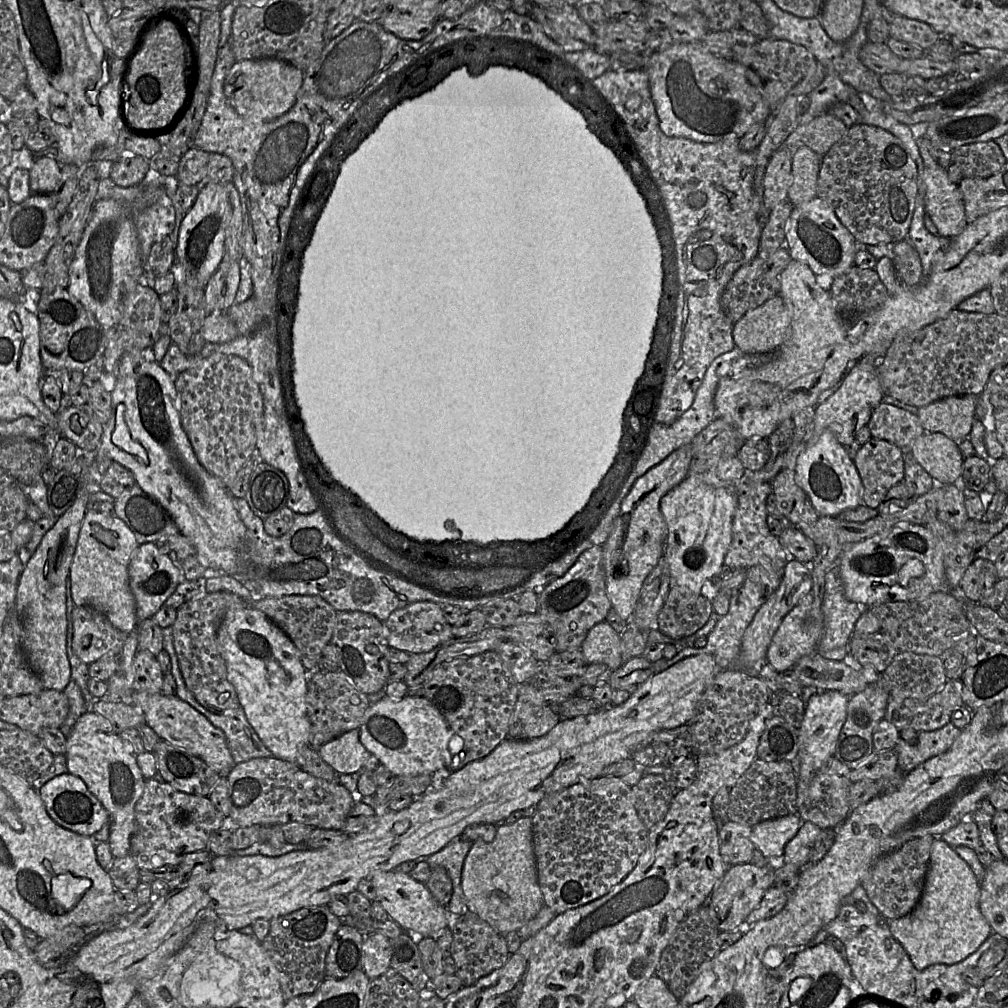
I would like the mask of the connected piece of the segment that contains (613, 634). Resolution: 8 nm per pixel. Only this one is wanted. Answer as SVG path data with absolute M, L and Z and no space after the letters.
M606 622L590 629L580 651L587 664L604 664L612 670L617 670L623 664L621 634Z

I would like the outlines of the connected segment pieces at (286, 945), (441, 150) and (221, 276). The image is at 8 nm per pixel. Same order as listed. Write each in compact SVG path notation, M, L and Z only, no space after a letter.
M327 905L304 907L270 920L270 930L261 942L278 973L285 1002L293 997L313 993L325 975L326 955L342 920Z
M462 67L462 68L460 68L460 69L459 69L459 70L456 70L456 71L454 71L454 72L452 72L452 73L451 73L451 74L450 74L450 75L449 75L449 76L448 76L448 77L447 77L447 78L446 78L446 79L445 79L445 80L444 80L444 81L443 81L443 82L442 82L442 83L440 83L440 84L439 84L439 85L438 85L438 86L436 86L436 88L434 88L434 89L433 89L433 90L432 90L432 91L430 91L430 92L427 92L427 93L425 93L425 94L424 94L424 95L422 95L422 96L420 96L420 97L418 97L418 98L416 98L416 99L412 99L412 100L410 100L410 101L406 101L406 102L404 102L404 103L403 103L403 104L402 104L402 105L400 105L400 106L398 106L398 107L397 107L397 108L395 108L395 109L394 109L394 110L392 110L392 111L390 111L390 112L389 112L389 113L388 113L388 114L387 114L387 115L386 115L386 117L385 117L385 118L384 118L384 119L383 119L383 121L382 121L382 122L381 122L381 123L380 123L380 125L379 125L379 126L378 126L378 128L377 128L377 130L376 130L376 131L375 131L375 132L374 132L374 133L373 133L373 134L371 134L371 135L370 135L370 136L369 136L369 137L368 137L368 138L366 138L366 139L365 139L365 140L364 140L364 142L363 142L363 143L362 143L362 144L361 144L361 145L360 145L360 147L359 147L359 148L358 148L358 150L357 150L357 151L356 151L356 152L354 152L354 153L353 153L353 154L352 154L352 155L351 155L351 156L349 156L349 157L348 157L348 158L347 158L347 159L346 159L346 161L345 161L345 162L344 162L344 163L343 163L343 165L342 165L342 168L341 168L341 172L340 172L340 175L339 175L339 177L338 177L338 179L337 179L337 181L336 181L336 184L335 184L335 187L334 187L334 189L333 189L333 191L332 191L332 194L331 194L331 196L330 196L330 198L329 198L329 201L328 201L328 203L327 203L327 205L326 205L326 207L325 207L325 209L324 209L324 211L323 211L323 213L322 213L322 215L321 215L321 217L320 217L320 219L319 219L319 221L318 221L318 223L317 223L317 226L316 226L316 228L315 228L315 232L314 232L314 235L313 235L313 238L312 238L312 241L311 241L311 243L310 243L310 245L309 245L309 247L308 247L308 248L307 248L307 250L306 250L306 252L305 252L305 257L304 257L304 263L303 263L303 270L302 270L302 273L301 273L301 278L300 278L300 287L299 287L299 301L298 301L298 307L297 307L297 312L296 312L296 316L295 316L295 321L294 321L294 325L293 325L293 352L294 352L294 359L295 359L295 370L294 370L294 382L295 382L295 395L296 395L296 399L297 399L297 402L298 402L298 405L299 405L299 407L300 407L300 410L301 410L301 416L302 416L302 418L303 418L303 420L304 420L304 422L305 422L305 429L306 429L306 432L307 432L307 433L308 433L308 435L309 435L309 437L310 437L310 439L311 439L311 441L312 441L312 443L313 443L313 446L314 446L314 449L315 449L315 451L316 451L316 453L317 453L317 454L318 454L318 456L319 456L319 457L320 457L320 459L321 459L321 460L322 460L322 462L323 462L323 463L324 463L324 465L325 465L325 466L326 466L326 468L327 468L327 469L328 469L328 470L329 470L329 471L330 471L330 473L331 473L331 474L332 474L332 476L333 476L333 477L334 477L334 479L336 479L336 480L337 480L337 481L338 481L338 482L340 482L340 483L341 483L341 484L342 484L342 485L343 485L343 486L345 486L345 487L347 487L347 488L348 488L348 489L350 489L350 490L351 490L351 491L353 491L353 492L354 492L354 493L356 493L356 494L357 494L357 495L358 495L358 496L359 496L359 497L360 497L360 498L361 498L361 499L362 499L362 500L363 500L363 502L364 502L364 503L366 503L366 504L367 504L367 505L368 505L368 506L369 506L369 507L370 507L370 508L371 508L371 509L372 509L372 510L373 510L373 511L374 511L374 512L376 512L376 513L377 513L377 514L378 514L378 515L379 515L379 516L380 516L380 517L381 517L381 518L382 518L382 519L383 519L383 520L384 520L384 521L385 521L385 522L386 522L386 523L387 523L387 524L388 524L388 525L389 525L389 526L390 526L390 527L392 527L392 528L393 528L393 529L395 529L395 530L397 530L397 531L400 531L400 532L402 532L402 533L404 533L404 534L406 534L406 535L407 535L407 536L410 536L410 537L412 537L412 538L414 538L414 539L417 539L417 540L434 540L434 541L443 541L443 540L458 540L458 539L461 539L461 540L463 540L463 541L475 541L475 542L477 542L477 543L480 543L480 544L486 544L486 543L489 543L489 542L491 542L491 541L494 541L494 540L524 540L524 541L533 541L533 540L536 540L536 539L540 539L540 538L545 538L545 537L547 537L547 536L549 536L549 535L551 535L551 534L553 534L553 533L554 533L554 532L556 532L556 531L558 531L558 530L559 530L559 529L561 529L561 528L562 528L562 527L563 527L563 526L564 526L564 525L565 525L565 524L566 524L566 523L567 523L567 522L568 522L568 521L569 521L569 519L570 519L570 518L571 518L571 517L572 517L572 516L573 516L573 515L574 515L574 514L576 514L576 513L577 513L577 512L579 512L579 511L580 511L580 510L581 510L581 509L582 509L582 508L583 508L583 507L584 507L584 506L585 506L585 505L586 505L586 503L587 503L587 501L588 501L588 499L589 499L589 497L590 497L590 495L591 495L591 493L592 493L592 491L593 491L593 490L594 490L594 489L595 489L595 488L596 488L596 487L597 487L597 486L598 486L598 484L599 484L599 482L600 482L600 481L601 481L601 479L602 479L602 478L603 478L603 476L604 476L604 475L605 475L605 473L606 473L606 472L607 472L607 470L608 470L608 468L609 468L609 467L610 467L610 465L611 465L611 463L612 463L612 461L613 461L613 458L614 458L614 456L615 456L615 454L616 454L616 452L617 452L617 449L618 449L618 443L619 443L619 439L620 439L620 435L621 435L621 428L622 428L622 412L623 412L623 410L624 410L624 408L625 408L625 406L626 406L626 403L627 403L627 401L628 401L628 399L629 399L629 397L630 397L630 395L631 395L631 393L632 393L632 390L633 390L633 387L634 387L634 384L635 384L635 382L636 382L636 380L637 380L637 379L638 379L638 378L639 378L639 376L640 376L640 375L641 375L641 373L642 373L642 372L643 372L643 369L644 369L644 365L645 365L645 360L646 360L646 358L647 358L647 354L648 354L648 352L649 352L649 349L650 349L650 345L651 345L651 339L652 339L652 333L653 333L653 328L654 328L654 325L655 325L655 322L656 322L656 319L657 319L657 315L658 315L658 303L659 303L659 298L660 298L660 295L661 295L661 283L662 283L662 266L661 266L661 259L662 259L662 257L661 257L661 247L660 247L660 244L659 244L659 241L658 241L658 238L657 238L657 235L656 235L656 232L655 232L655 228L654 228L654 227L653 227L653 224L652 224L652 221L651 221L651 218L650 218L650 216L649 216L649 214L648 214L648 212L647 212L647 210L646 210L646 207L645 207L645 203L644 203L644 201L643 201L643 199L642 199L642 197L641 197L641 196L640 196L640 195L639 195L639 193L638 193L638 191L637 191L637 189L636 189L636 187L635 187L635 186L634 186L634 184L633 184L633 183L632 183L632 181L631 181L631 179L630 179L630 177L629 177L629 175L628 175L628 174L627 174L627 173L626 173L626 172L625 172L625 170L624 170L624 168L623 168L623 167L622 167L622 165L621 165L621 164L620 164L620 162L619 162L619 161L618 161L618 159L617 159L617 158L616 158L616 157L615 157L615 155L614 155L614 153L613 153L613 152L612 152L612 151L611 151L611 150L610 150L610 149L609 149L609 148L607 148L607 147L606 147L606 146L604 146L604 145L603 145L603 144L601 144L601 143L600 143L600 141L599 141L599 140L598 140L598 139L597 139L597 137L596 137L596 136L595 136L595 135L594 135L594 134L592 134L592 133L591 133L591 132L590 132L590 131L589 131L589 130L588 130L588 128L587 128L587 126L586 126L586 123L585 123L585 120L584 120L584 119L583 119L583 117L582 117L582 116L581 116L581 114L580 114L580 113L579 113L579 112L577 112L577 111L576 111L576 110L575 110L575 109L574 109L574 108L573 108L573 107L571 107L571 106L570 106L570 105L569 105L569 104L568 104L568 103L566 103L566 102L565 102L565 101L564 101L564 100L563 100L563 99L562 99L562 98L561 98L561 97L560 97L560 95L559 95L559 94L557 94L557 93L556 93L556 92L555 92L555 91L553 91L553 90L551 90L551 89L549 89L549 88L548 88L548 87L547 87L547 86L546 86L546 85L545 85L545 84L544 84L544 83L543 83L543 82L542 82L542 81L540 81L540 80L539 80L539 79L537 79L537 78L535 78L535 77L532 77L532 76L530 76L530 75L528 75L528 74L527 74L527 73L525 73L525 72L522 72L522 71L519 71L519 70L515 70L515 69L507 69L507 68L502 68L502 67L491 67L491 68L489 68L489 69L488 69L488 70L487 70L487 71L486 71L486 72L485 72L485 73L484 73L484 74L483 74L483 75L480 75L480 76L477 76L477 77L472 77L472 74L469 74L469 73L468 73L468 71L467 71L467 67Z
M238 261L221 262L204 289L207 315L212 311L226 311L235 303L240 282Z

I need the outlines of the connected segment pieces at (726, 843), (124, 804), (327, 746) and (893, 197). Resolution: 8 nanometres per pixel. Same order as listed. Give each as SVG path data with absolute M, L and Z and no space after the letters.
M729 820L719 828L720 853L728 866L749 863L755 850L751 832L752 827Z
M86 711L78 718L67 737L65 756L68 772L80 777L109 813L108 843L113 858L127 856L134 830L135 806L143 793L146 780L130 745L104 716Z
M359 729L345 732L323 744L318 753L338 774L358 772L371 755L360 740Z
M856 123L822 156L817 183L817 197L833 208L840 222L854 238L867 245L888 244L908 239L917 195L917 168L900 139L890 132L867 124Z

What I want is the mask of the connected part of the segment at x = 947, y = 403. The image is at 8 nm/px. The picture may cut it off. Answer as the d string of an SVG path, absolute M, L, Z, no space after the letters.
M954 395L918 409L925 433L942 433L959 444L968 438L976 419L977 395Z

